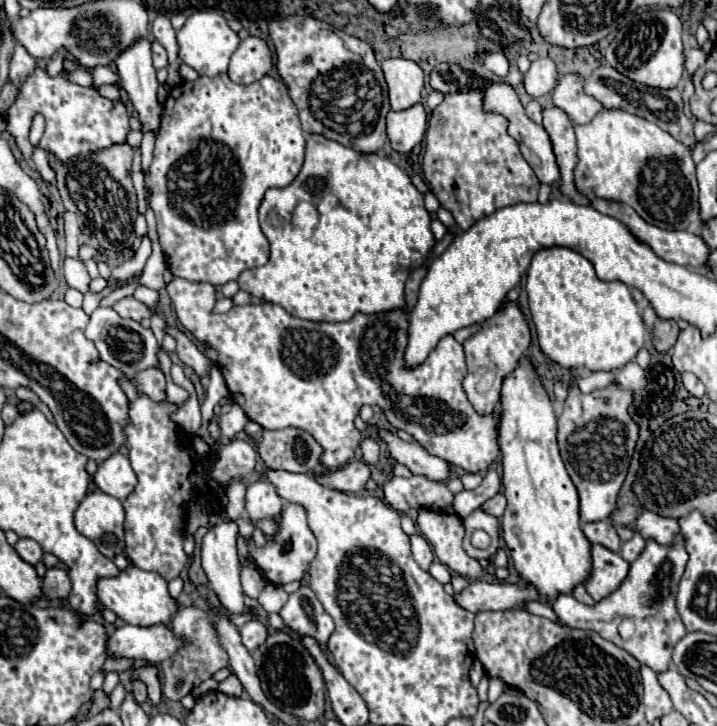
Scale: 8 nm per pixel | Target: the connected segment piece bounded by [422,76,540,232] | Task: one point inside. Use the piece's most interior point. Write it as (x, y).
(473, 166)

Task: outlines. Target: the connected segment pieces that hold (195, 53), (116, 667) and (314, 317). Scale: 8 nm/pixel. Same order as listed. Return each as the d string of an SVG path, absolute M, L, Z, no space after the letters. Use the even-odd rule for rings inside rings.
M196 12L196 16L190 16L184 24L184 28L178 30L178 48L180 58L184 64L192 66L200 76L218 76L228 70L230 56L240 44L238 34L226 24L226 20L214 12Z
M106 660L102 666L104 674L108 674L108 672L122 674L122 672L130 672L130 670L134 670L134 664L130 660Z
M312 134L306 140L304 166L296 180L286 188L270 188L264 196L260 226L270 242L270 260L260 268L244 270L238 278L240 290L264 302L280 304L288 314L310 322L346 322L358 312L404 310L404 284L410 270L424 266L436 244L430 222L424 196L390 158L364 154Z

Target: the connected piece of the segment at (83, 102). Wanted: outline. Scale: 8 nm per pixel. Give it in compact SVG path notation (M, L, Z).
M64 60L64 70L58 76L50 76L44 66L36 66L36 70L22 84L14 104L6 110L6 130L14 136L16 148L20 150L24 160L32 160L34 146L30 144L30 128L36 114L46 118L44 136L40 140L40 148L48 154L54 154L60 164L66 164L70 158L78 154L92 154L114 144L124 144L130 134L130 116L122 100L112 102L98 94L98 90L82 88L70 82L64 74L78 70L78 64L72 60Z

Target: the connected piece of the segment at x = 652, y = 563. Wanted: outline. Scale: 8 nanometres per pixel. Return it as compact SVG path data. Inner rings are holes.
M676 534L676 540L668 546L660 546L656 540L646 540L644 552L630 564L630 572L616 592L594 606L586 606L574 596L564 594L552 602L552 608L566 626L592 630L630 652L640 664L650 666L654 672L662 672L670 666L674 644L686 636L686 628L676 612L676 592L686 562L688 552L682 534Z

